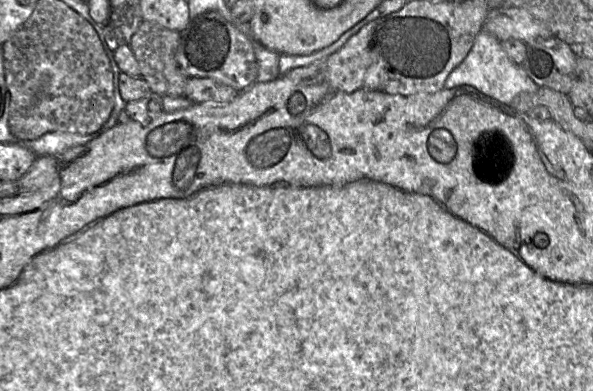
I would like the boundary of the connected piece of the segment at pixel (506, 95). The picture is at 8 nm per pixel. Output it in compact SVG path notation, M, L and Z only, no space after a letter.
M483 29L477 34L467 56L446 79L444 89L457 86L472 86L486 97L504 104L511 103L521 92L535 92L538 89L537 84L528 76L523 66L515 63L506 54L501 41Z

